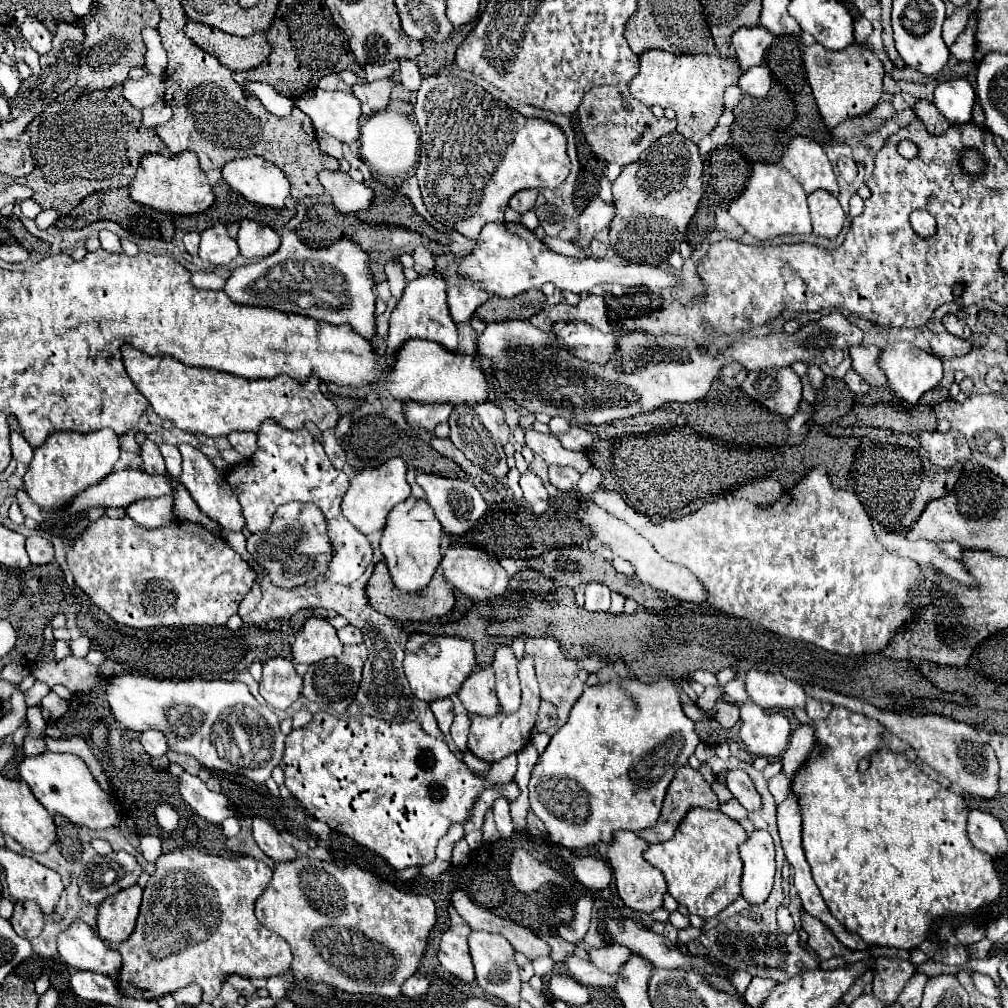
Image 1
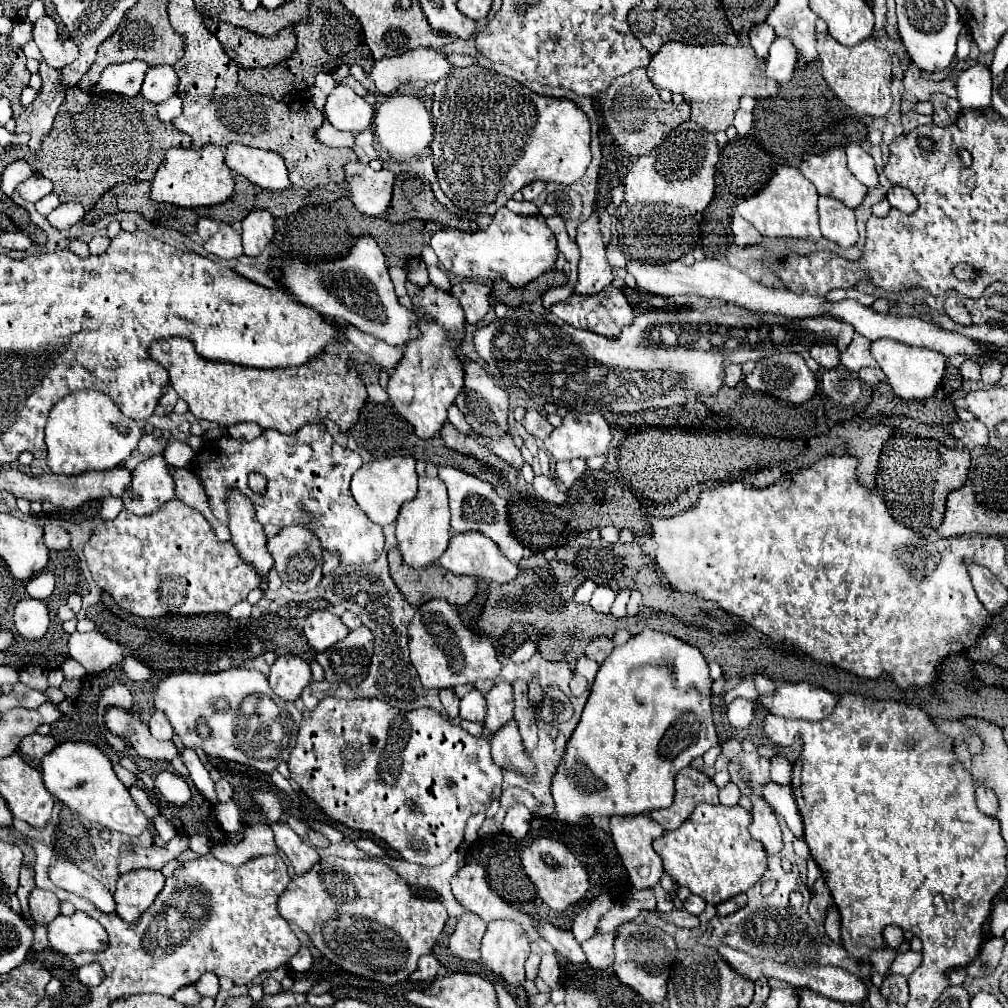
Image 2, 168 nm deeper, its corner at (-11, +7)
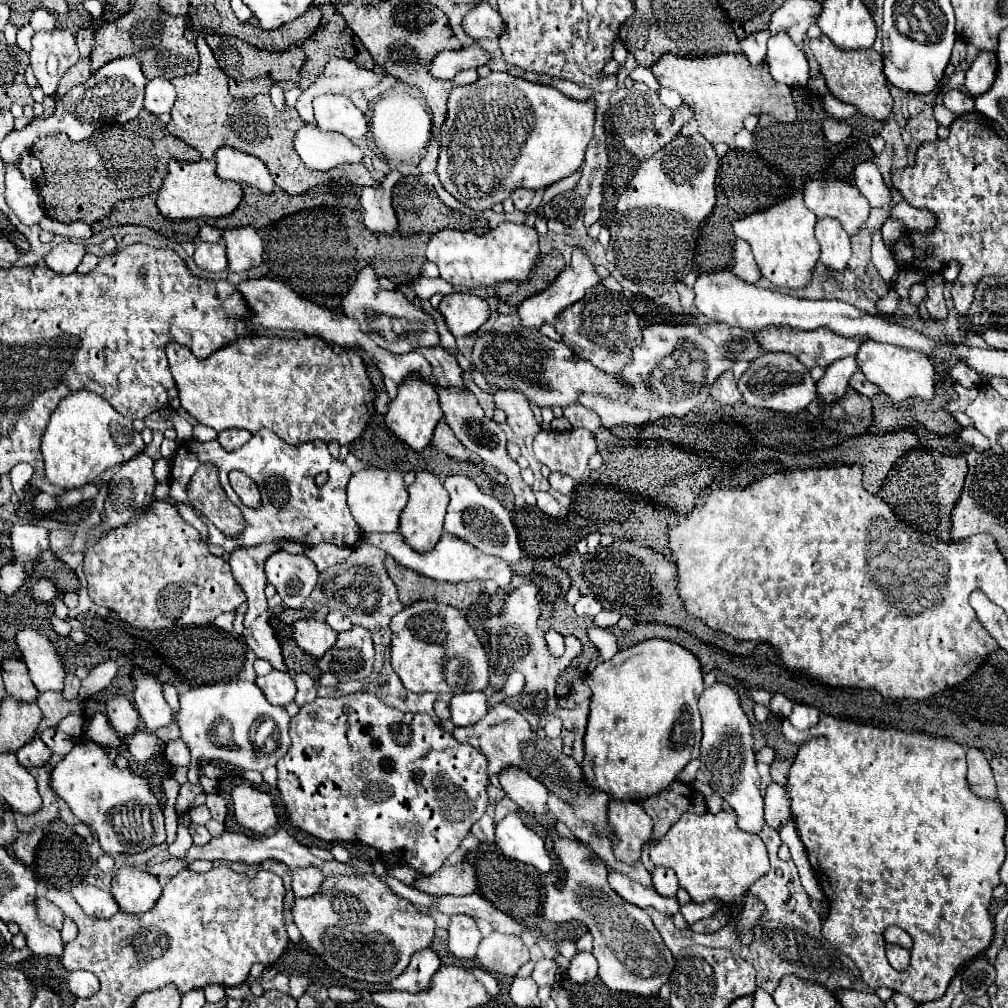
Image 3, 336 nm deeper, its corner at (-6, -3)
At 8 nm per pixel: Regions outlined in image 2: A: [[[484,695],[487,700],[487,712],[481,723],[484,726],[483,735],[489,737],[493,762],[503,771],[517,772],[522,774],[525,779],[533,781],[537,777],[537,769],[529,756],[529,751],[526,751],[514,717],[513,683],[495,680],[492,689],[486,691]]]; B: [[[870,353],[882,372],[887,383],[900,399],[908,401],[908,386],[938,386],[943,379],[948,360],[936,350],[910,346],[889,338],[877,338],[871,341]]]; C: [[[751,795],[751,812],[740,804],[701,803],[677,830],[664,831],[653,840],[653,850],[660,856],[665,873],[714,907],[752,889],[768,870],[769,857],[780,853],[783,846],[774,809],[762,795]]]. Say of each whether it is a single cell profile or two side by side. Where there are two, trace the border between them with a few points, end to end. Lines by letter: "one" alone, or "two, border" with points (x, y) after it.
A: two, border (515, 720), (511, 719), (489, 737)
B: one
C: two, border (751, 812), (747, 830), (763, 845), (768, 857)

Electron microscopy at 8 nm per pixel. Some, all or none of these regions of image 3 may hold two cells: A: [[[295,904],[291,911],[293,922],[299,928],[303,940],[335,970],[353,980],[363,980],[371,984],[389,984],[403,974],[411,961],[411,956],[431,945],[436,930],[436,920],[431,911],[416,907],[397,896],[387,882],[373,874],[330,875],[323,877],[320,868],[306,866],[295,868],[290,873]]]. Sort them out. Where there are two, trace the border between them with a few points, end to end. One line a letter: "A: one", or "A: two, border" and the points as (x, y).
A: two, border (324, 877), (314, 894), (296, 897)

